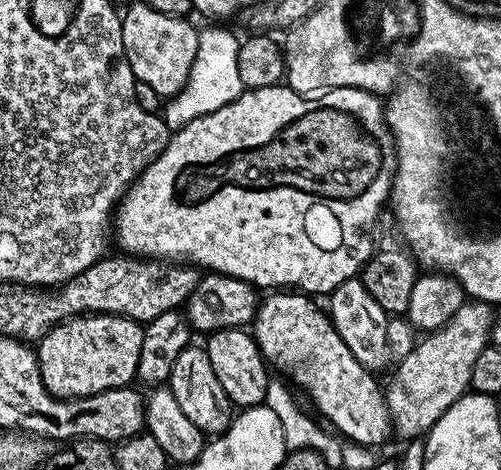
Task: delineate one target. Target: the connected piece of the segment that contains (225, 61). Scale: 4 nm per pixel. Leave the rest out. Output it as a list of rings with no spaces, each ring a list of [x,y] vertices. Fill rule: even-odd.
[[[203,28],[199,34],[197,56],[190,68],[185,88],[172,97],[163,108],[168,131],[185,127],[193,118],[212,113],[237,99],[245,89],[237,67],[240,39],[223,28]]]

